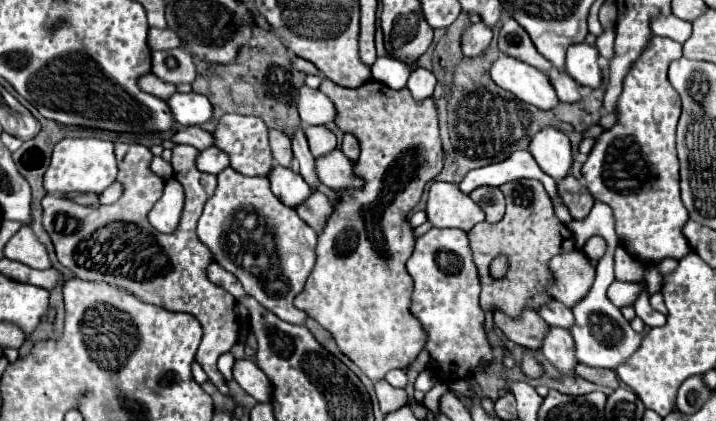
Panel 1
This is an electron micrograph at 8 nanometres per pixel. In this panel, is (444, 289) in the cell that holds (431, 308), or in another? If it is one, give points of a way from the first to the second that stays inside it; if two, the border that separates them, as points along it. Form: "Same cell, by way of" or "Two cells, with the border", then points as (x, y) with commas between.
Same cell, by way of (445, 308)

